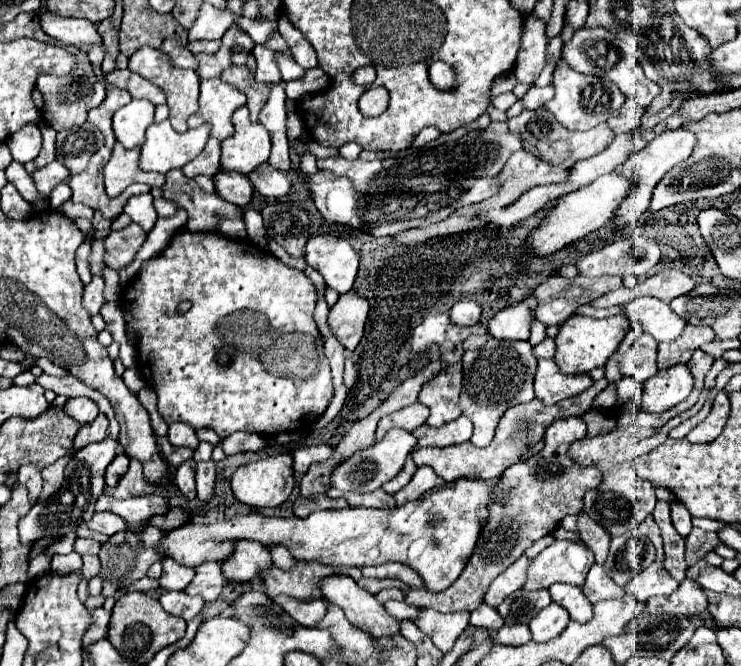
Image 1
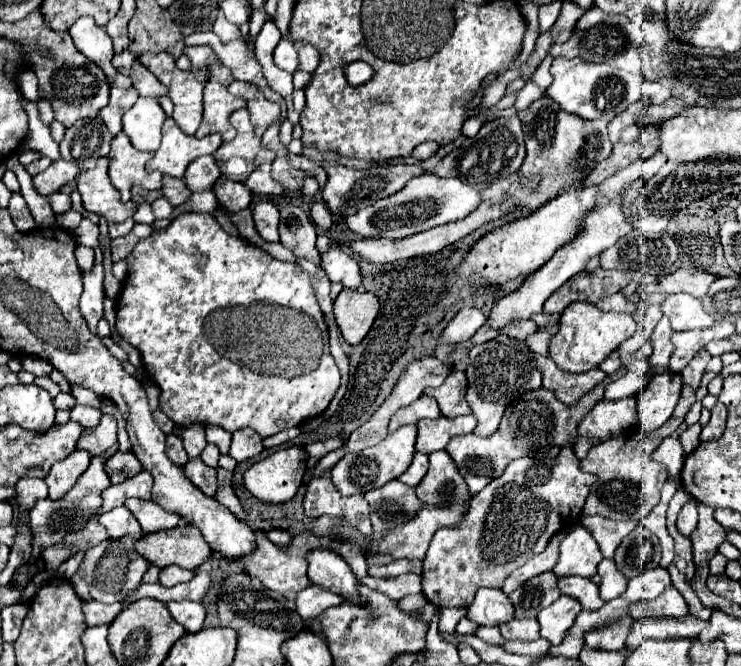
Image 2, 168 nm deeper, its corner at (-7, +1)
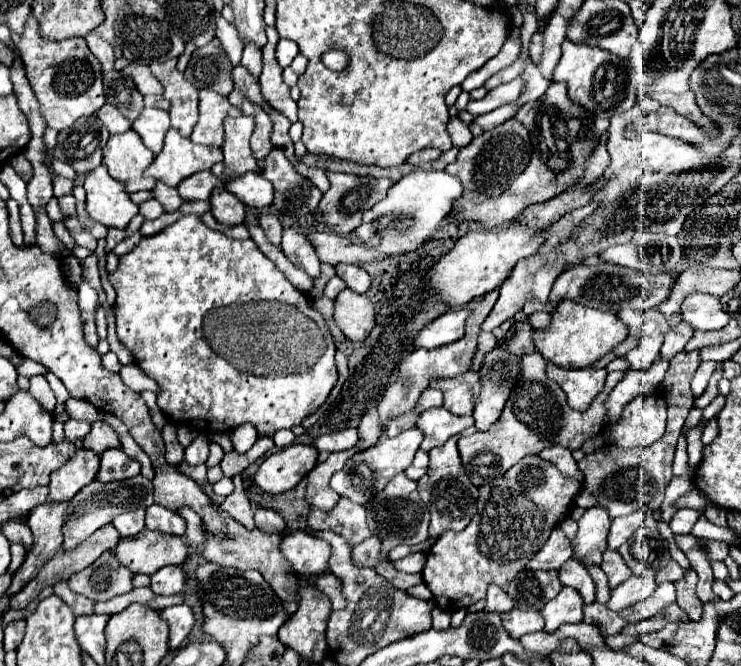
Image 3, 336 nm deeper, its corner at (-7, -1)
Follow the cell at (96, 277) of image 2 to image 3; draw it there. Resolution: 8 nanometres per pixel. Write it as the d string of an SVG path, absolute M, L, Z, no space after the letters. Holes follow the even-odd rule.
M83 280L79 286L79 312L83 318L83 338L85 342L95 348L99 336L95 332L95 308L97 308L97 292Z

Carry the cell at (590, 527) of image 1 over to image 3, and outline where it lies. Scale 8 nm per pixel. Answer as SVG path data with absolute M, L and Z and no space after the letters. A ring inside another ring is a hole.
M637 510L635 514L629 514L623 518L615 518L611 524L611 530L609 530L609 538L607 538L609 548L617 550L621 544L625 544L631 538L631 534L635 534L635 530L639 530L639 526L643 526L643 520L645 520L643 510Z

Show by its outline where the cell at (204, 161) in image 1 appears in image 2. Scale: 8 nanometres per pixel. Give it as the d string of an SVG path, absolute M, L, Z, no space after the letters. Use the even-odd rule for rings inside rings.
M207 154L207 156L199 156L195 158L189 168L185 170L185 184L191 192L201 192L201 190L207 190L207 188L213 188L215 180L221 176L221 170L215 162L215 156L213 154Z

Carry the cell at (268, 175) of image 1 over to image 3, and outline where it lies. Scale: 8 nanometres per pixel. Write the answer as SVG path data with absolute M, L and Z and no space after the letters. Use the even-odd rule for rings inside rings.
M247 172L239 178L227 180L225 188L231 190L231 194L235 194L245 206L251 206L251 208L271 206L273 202L273 186L261 174Z

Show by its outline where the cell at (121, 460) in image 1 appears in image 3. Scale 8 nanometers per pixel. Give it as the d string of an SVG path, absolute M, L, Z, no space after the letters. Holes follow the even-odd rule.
M121 448L107 450L101 456L101 466L97 472L99 482L113 482L113 480L123 480L139 474L141 466L137 460L129 458Z

